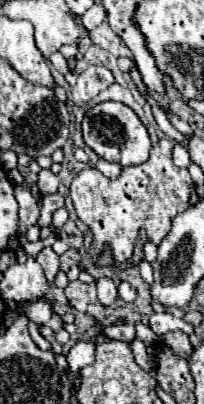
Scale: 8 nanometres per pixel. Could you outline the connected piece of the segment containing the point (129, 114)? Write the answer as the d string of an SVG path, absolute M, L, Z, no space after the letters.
M106 101L94 105L90 111L86 111L82 119L82 133L84 133L84 143L100 157L110 163L120 163L122 167L128 165L140 165L148 159L150 151L150 137L138 115L124 103L116 101Z

